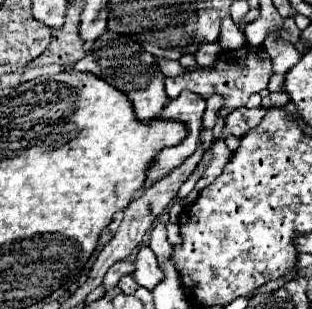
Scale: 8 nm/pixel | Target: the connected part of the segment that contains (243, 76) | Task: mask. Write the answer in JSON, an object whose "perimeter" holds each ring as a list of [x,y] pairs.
{"perimeter":[[[245,45],[243,49],[239,51],[229,51],[229,53],[223,53],[213,65],[205,67],[205,69],[195,69],[195,71],[189,71],[189,73],[183,73],[179,77],[167,77],[165,79],[165,93],[169,99],[175,99],[183,89],[189,89],[197,95],[201,95],[203,99],[207,99],[209,95],[213,93],[219,93],[225,97],[225,105],[221,107],[221,115],[227,117],[229,111],[237,109],[237,107],[243,107],[249,99],[251,93],[259,93],[261,89],[267,87],[269,83],[269,77],[273,75],[273,69],[271,69],[271,59],[267,55],[265,49],[257,49],[257,47],[251,47],[251,45]]]}

